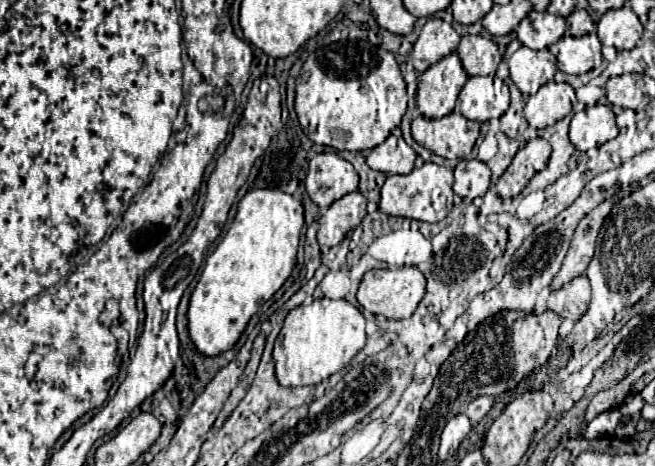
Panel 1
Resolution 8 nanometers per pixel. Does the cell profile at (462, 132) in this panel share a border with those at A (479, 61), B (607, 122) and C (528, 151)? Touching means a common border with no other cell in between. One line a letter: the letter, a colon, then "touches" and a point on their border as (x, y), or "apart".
A: apart
B: apart
C: apart

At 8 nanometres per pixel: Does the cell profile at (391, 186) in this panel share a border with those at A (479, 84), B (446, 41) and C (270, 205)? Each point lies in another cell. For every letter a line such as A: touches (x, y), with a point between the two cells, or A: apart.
A: apart
B: apart
C: apart

